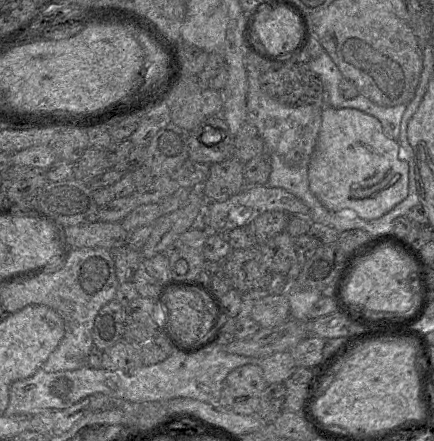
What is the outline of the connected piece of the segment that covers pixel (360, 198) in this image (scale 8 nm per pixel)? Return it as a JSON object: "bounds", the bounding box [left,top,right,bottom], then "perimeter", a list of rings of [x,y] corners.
{"bounds":[307,109,409,220],"perimeter":[[[323,109],[317,143],[307,167],[310,190],[333,212],[352,210],[359,218],[375,220],[408,196],[409,163],[398,141],[385,134],[377,118],[358,109]]]}

